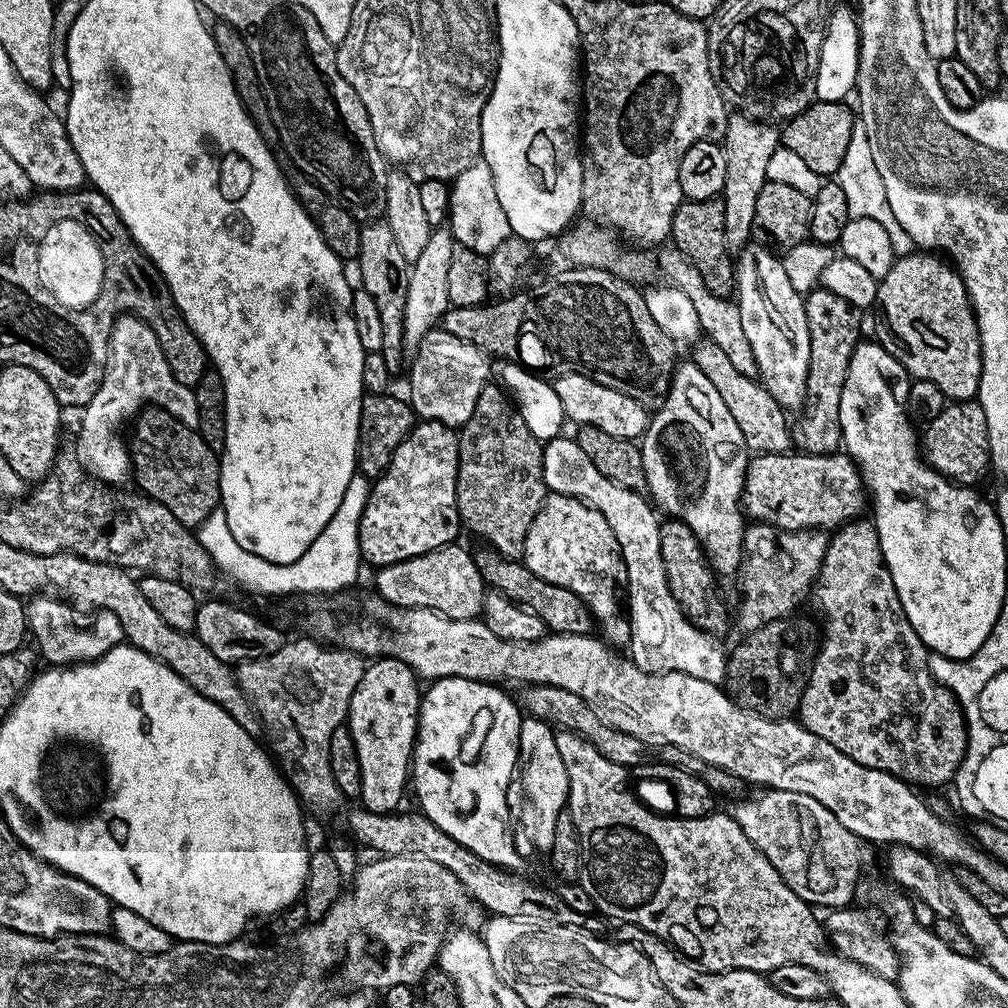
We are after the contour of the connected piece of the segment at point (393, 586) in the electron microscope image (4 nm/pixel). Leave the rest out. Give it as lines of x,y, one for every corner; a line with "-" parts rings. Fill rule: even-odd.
453,542
444,548
435,548
421,556
387,564
375,574
375,591
382,599
399,608
429,608
441,612
446,618
474,620
484,611
486,585
471,551
459,548

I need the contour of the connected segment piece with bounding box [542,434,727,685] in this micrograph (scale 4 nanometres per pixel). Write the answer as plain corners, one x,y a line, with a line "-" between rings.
561,434
544,444
544,457
542,458
542,470
544,471
544,481
549,493
558,496
572,496
575,500
580,500
588,504
606,522
610,522
610,530
614,530
614,538
620,547
619,559
622,561
622,572
626,577
626,584
629,584
628,596
626,592
626,615
631,626
631,638
628,643
628,650
631,653
630,659
639,669
646,670
647,673
676,672
689,674
694,678
701,678
702,681
710,681
711,684
721,685
726,679
726,650
715,637
705,634
698,627
685,617
684,611
675,602
670,594
668,583
666,582
666,570
662,562
660,553
660,525
661,521
656,520
657,513
653,505
639,492
631,492
606,478
590,458
586,458
582,446
574,438
566,438

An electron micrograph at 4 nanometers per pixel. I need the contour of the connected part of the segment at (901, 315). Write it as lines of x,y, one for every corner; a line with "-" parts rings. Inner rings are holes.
913,250
909,256
897,258
890,266
890,274
876,285
874,312
880,315
876,324
879,344
908,371
912,380
934,382
934,386
938,386
944,397
952,402
977,399
982,374
978,322
966,286
947,259
928,250

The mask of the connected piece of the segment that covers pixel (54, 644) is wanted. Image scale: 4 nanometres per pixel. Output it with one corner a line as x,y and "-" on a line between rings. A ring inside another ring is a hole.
40,594
29,599
26,604
26,628
36,639
35,647
52,666
71,666
89,660
98,660
117,644
125,643
122,622
114,614
103,610
93,611
92,616
83,616
71,603
52,594
-
76,611
76,612
75,612
-
40,647
40,648
39,648
-
44,655
44,656
43,656

